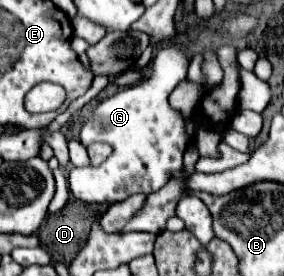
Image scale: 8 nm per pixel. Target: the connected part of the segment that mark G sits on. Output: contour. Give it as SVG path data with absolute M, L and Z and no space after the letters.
M164 47L152 59L146 79L98 103L80 129L80 141L84 145L102 141L112 145L114 151L100 167L76 167L68 173L68 187L76 199L114 205L134 193L152 195L168 183L172 173L182 169L182 155L190 135L186 131L186 117L168 103L168 97L180 83L188 81L188 65L188 47Z

